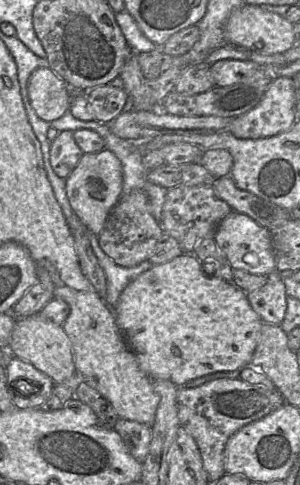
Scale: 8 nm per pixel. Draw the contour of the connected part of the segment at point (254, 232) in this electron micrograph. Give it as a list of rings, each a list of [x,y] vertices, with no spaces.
[[[232,210],[218,224],[214,239],[234,270],[240,269],[266,276],[276,270],[276,256],[270,231],[249,216]]]

